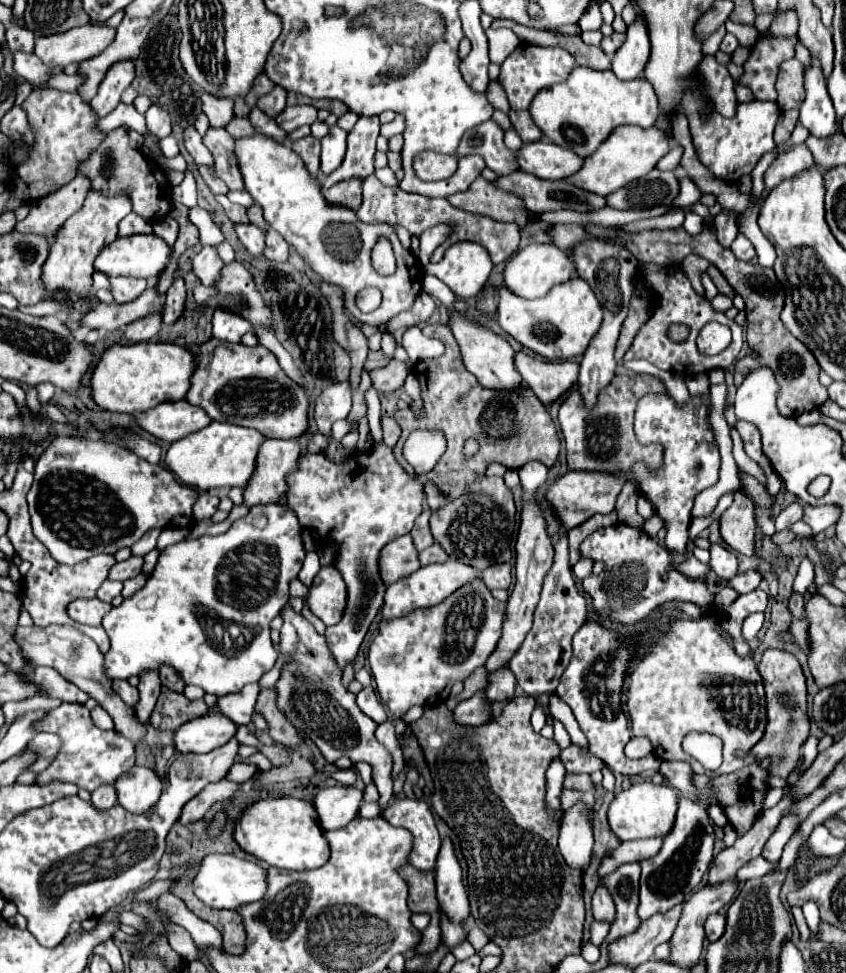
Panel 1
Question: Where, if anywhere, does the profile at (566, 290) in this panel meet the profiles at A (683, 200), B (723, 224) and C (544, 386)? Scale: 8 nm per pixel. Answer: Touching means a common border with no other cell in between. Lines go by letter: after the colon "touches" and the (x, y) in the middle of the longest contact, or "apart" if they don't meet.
A: apart
B: apart
C: touches (548, 359)

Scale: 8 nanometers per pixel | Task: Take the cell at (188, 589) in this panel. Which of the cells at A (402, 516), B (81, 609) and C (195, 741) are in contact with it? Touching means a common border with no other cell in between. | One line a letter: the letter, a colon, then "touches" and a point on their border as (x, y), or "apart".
A: touches (295, 514)
B: touches (105, 615)
C: apart

